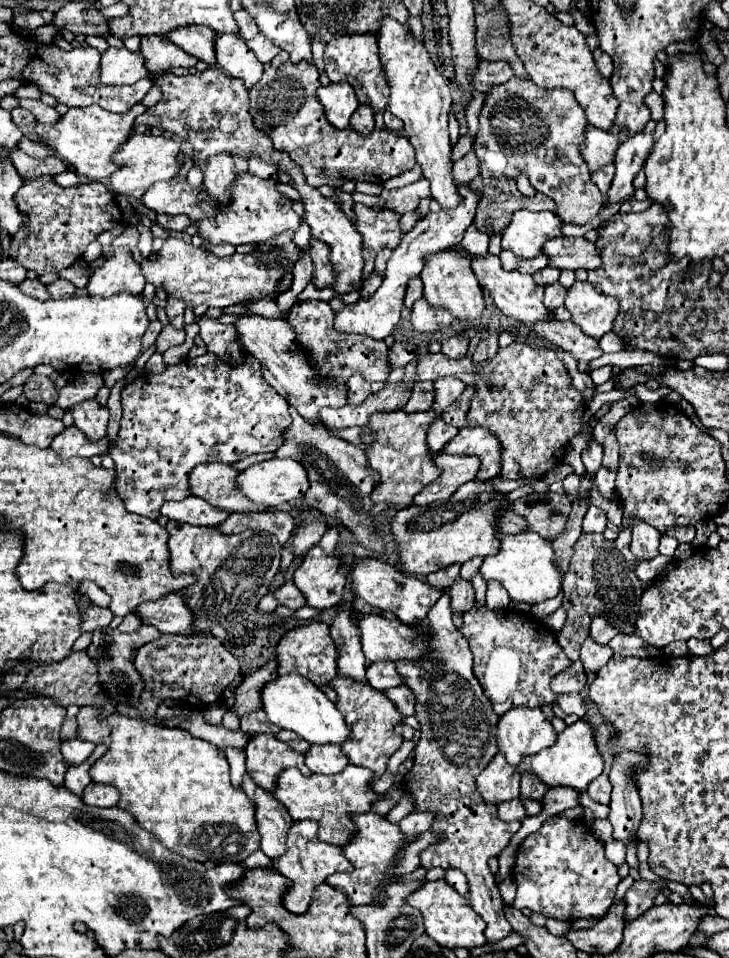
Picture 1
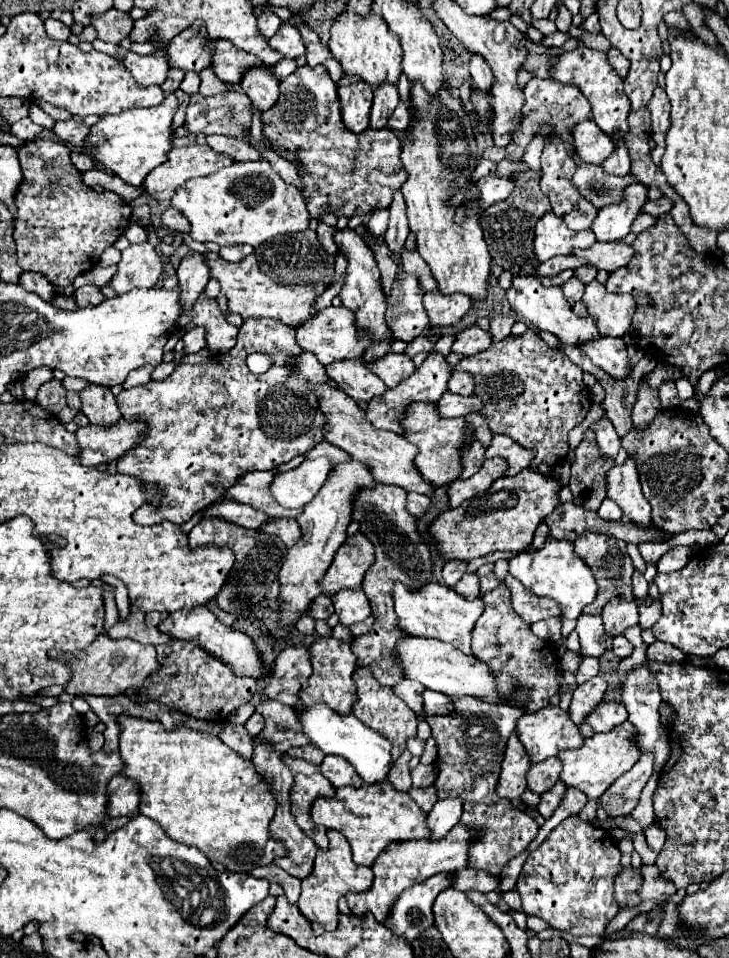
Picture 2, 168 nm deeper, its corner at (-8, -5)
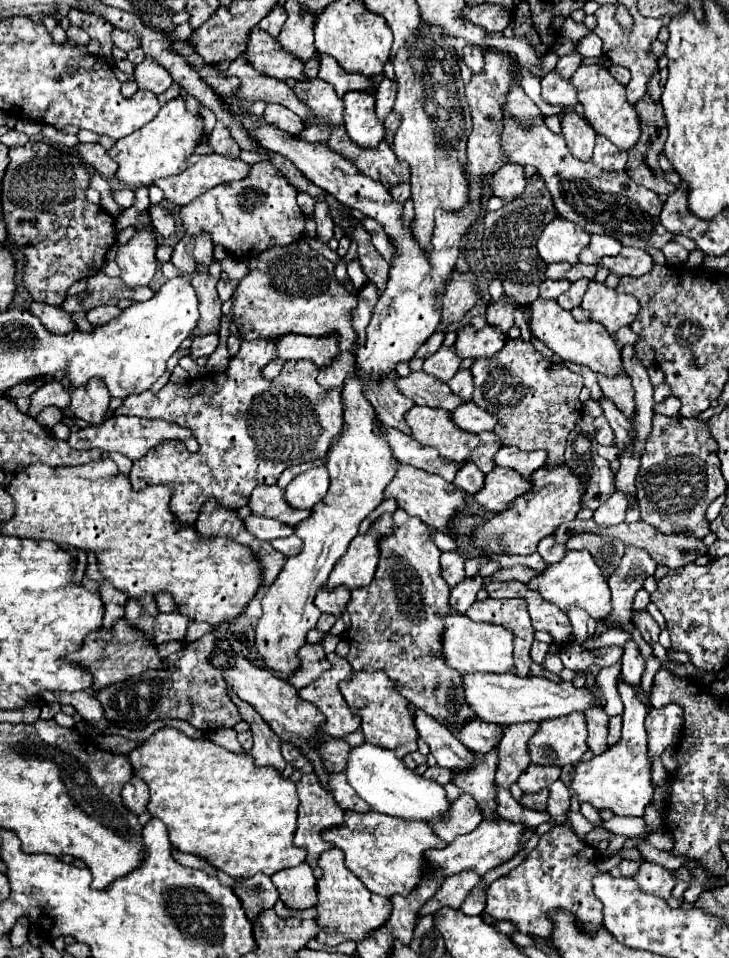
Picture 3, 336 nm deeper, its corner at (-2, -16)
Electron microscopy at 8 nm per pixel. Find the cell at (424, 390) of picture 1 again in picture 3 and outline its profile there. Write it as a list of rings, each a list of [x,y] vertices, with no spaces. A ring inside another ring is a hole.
[[[463,402],[461,406],[457,406],[453,412],[451,412],[451,420],[463,428],[465,432],[471,432],[471,434],[479,434],[483,430],[493,430],[495,424],[497,424],[497,418],[493,418],[489,412],[481,410],[477,404],[473,402]]]

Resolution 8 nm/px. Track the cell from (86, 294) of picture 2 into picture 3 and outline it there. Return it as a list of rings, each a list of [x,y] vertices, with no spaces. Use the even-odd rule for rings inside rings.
[[[97,306],[87,310],[87,320],[95,326],[95,324],[105,324],[109,320],[113,320],[113,316],[117,316],[117,312],[121,312],[117,306]]]

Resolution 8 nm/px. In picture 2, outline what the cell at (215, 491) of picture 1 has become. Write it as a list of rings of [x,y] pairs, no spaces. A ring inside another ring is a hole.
[[[255,471],[243,475],[237,485],[233,485],[225,497],[247,503],[259,511],[263,511],[269,517],[297,517],[301,515],[301,509],[285,509],[281,507],[275,497],[271,497],[271,481],[275,479],[277,471]]]

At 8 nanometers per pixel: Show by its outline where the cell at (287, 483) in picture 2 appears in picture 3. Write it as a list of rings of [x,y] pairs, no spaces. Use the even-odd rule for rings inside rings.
[[[311,468],[291,480],[291,484],[285,488],[285,502],[297,510],[311,510],[313,504],[317,504],[327,494],[327,488],[327,468]]]

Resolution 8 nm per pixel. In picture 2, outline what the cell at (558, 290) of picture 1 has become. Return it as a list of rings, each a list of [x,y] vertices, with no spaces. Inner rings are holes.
[[[577,277],[569,279],[565,285],[563,285],[563,293],[565,293],[565,299],[569,303],[577,303],[581,297],[583,297],[583,291],[585,291],[585,283],[581,283]]]

